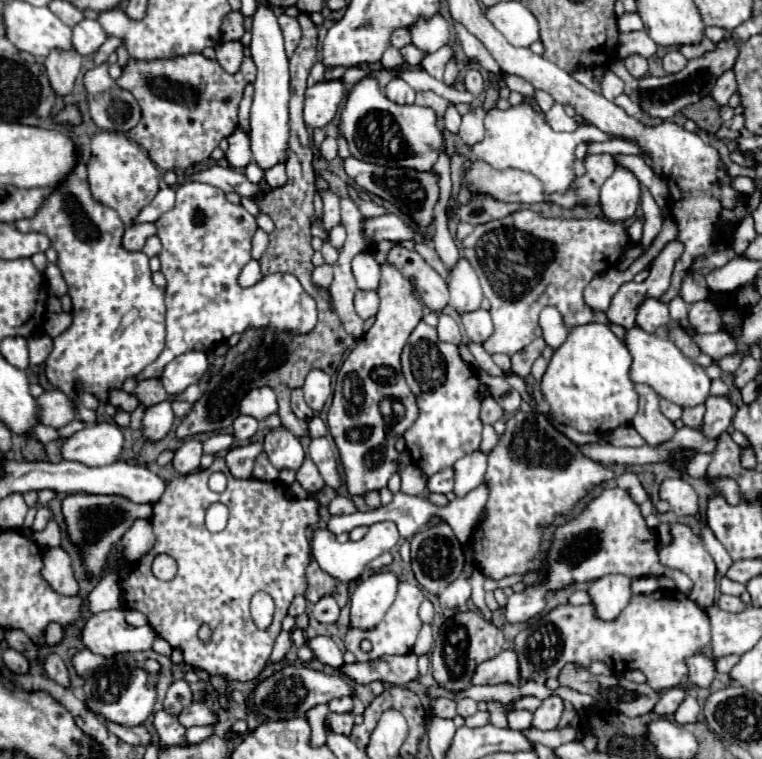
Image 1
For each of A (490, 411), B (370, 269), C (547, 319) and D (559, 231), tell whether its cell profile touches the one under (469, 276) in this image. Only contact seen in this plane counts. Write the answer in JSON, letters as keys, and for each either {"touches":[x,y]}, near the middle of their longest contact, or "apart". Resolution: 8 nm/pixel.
{"A":"apart","B":"apart","C":"apart","D":{"touches":[475,273]}}

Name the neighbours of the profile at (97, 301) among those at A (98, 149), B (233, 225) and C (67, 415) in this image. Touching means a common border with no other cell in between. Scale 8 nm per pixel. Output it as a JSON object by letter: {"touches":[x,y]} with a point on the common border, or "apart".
{"A":{"touches":[98,201]},"B":{"touches":[164,336]},"C":{"touches":[61,391]}}

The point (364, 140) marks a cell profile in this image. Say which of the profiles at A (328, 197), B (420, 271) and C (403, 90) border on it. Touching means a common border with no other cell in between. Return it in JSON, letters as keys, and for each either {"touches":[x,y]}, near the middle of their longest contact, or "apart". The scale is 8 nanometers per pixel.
{"A":"apart","B":"apart","C":{"touches":[395,101]}}

